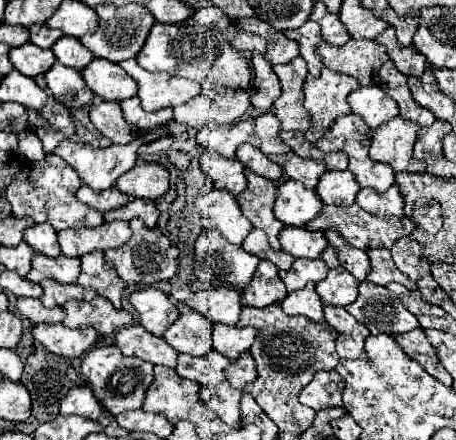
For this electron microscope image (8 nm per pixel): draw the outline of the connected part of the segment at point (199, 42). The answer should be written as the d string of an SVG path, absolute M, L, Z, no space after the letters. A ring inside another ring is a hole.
M156 23L150 29L140 53L136 55L136 61L140 67L148 71L166 71L170 75L186 77L200 83L202 95L206 95L214 103L214 107L192 107L192 105L182 109L176 107L174 121L178 125L184 125L184 129L202 127L206 123L218 123L218 125L234 123L250 107L248 89L252 75L248 61L240 51L232 49L224 39L224 35L214 27L196 27L190 23L182 23L182 25ZM188 41L192 41L192 45Z

